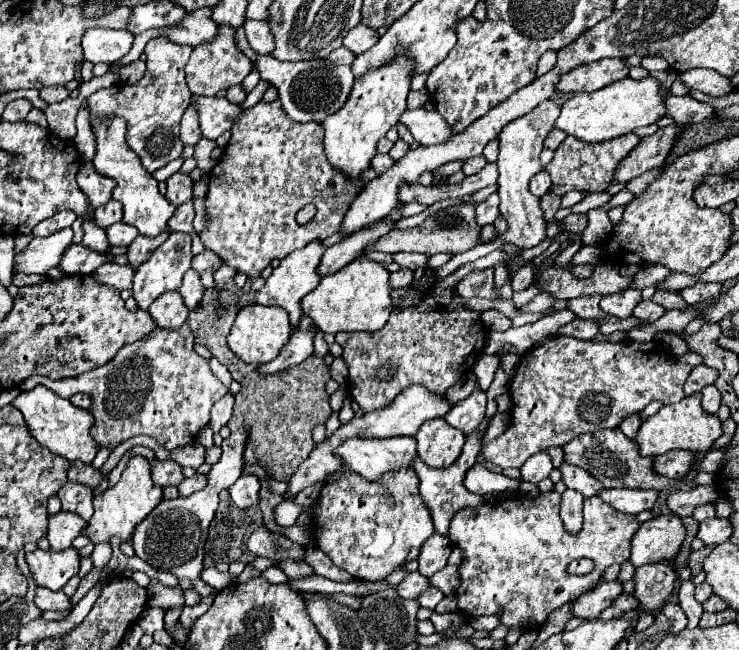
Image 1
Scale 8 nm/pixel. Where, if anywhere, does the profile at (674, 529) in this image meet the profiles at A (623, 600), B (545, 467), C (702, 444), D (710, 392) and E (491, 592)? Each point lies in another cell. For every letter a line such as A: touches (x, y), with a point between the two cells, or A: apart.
A: apart
B: apart
C: apart
D: apart
E: touches (630, 542)

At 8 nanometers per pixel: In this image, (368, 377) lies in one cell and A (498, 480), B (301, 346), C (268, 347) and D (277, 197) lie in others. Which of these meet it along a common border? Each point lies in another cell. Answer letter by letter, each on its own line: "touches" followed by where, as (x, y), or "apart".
A: apart
B: apart
C: apart
D: apart

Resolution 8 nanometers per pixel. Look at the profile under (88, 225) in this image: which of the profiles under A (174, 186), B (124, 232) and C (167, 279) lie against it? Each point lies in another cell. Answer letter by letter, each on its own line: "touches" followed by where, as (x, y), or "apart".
A: apart
B: touches (107, 237)
C: apart

